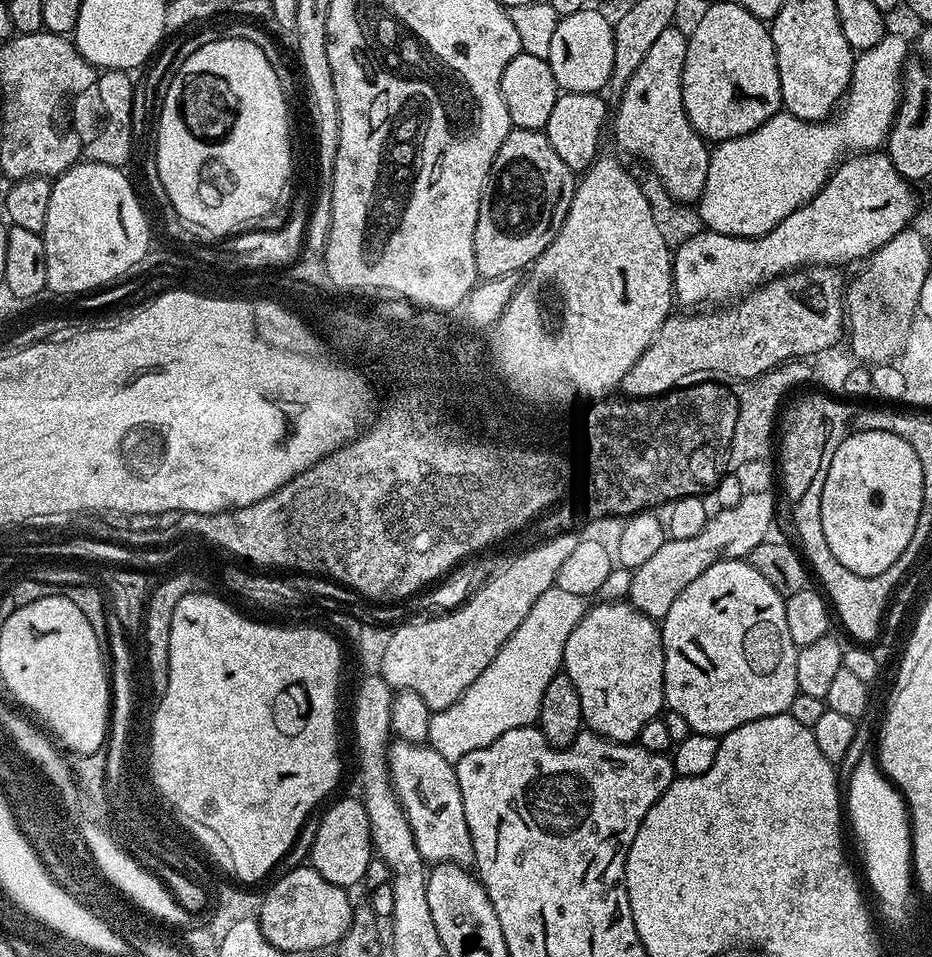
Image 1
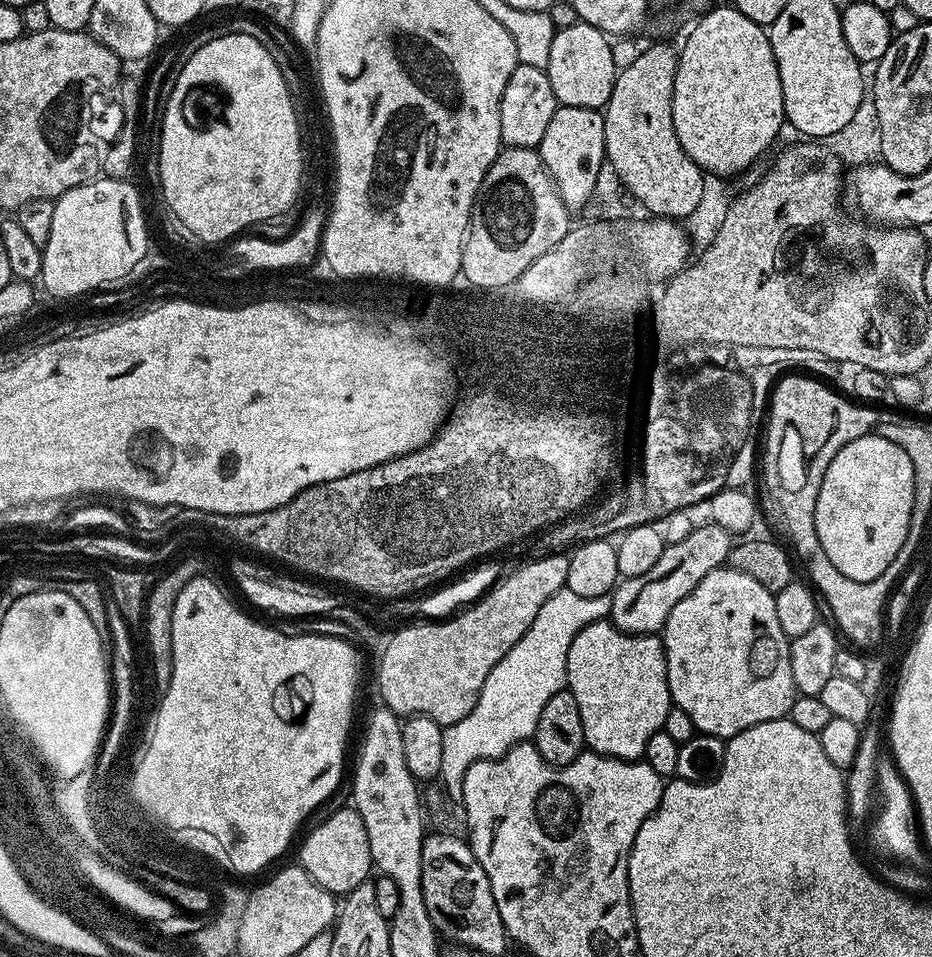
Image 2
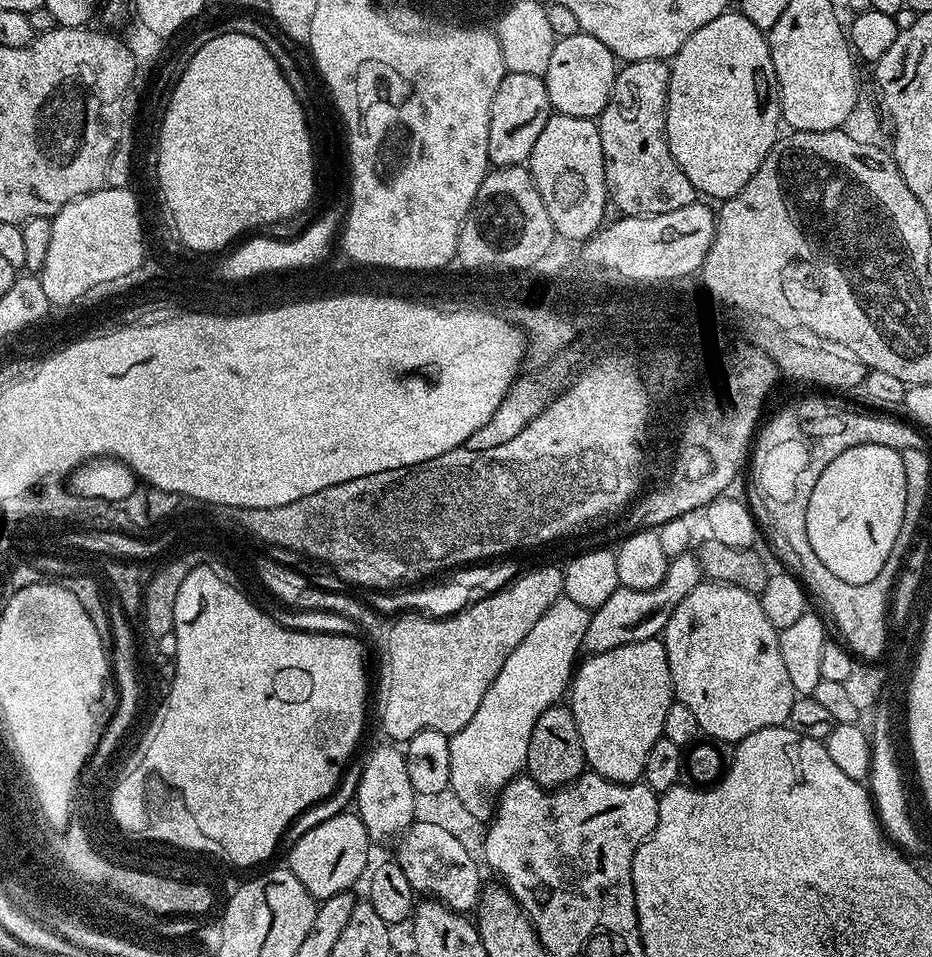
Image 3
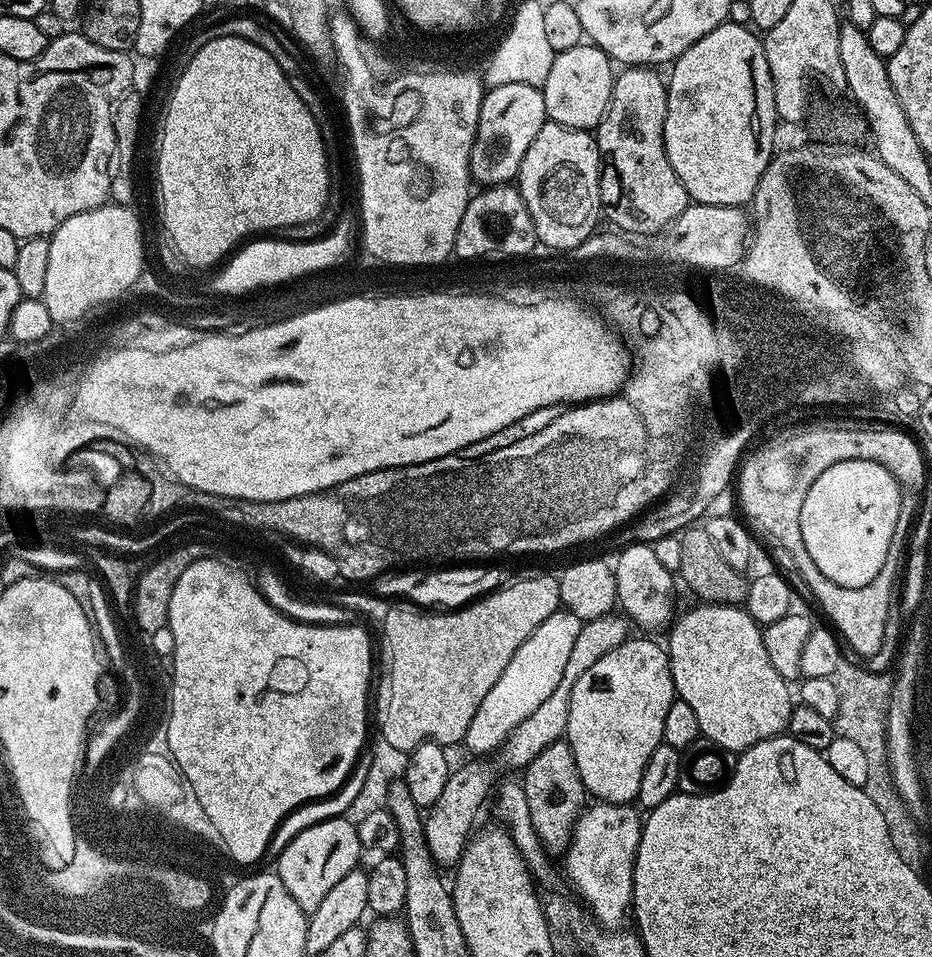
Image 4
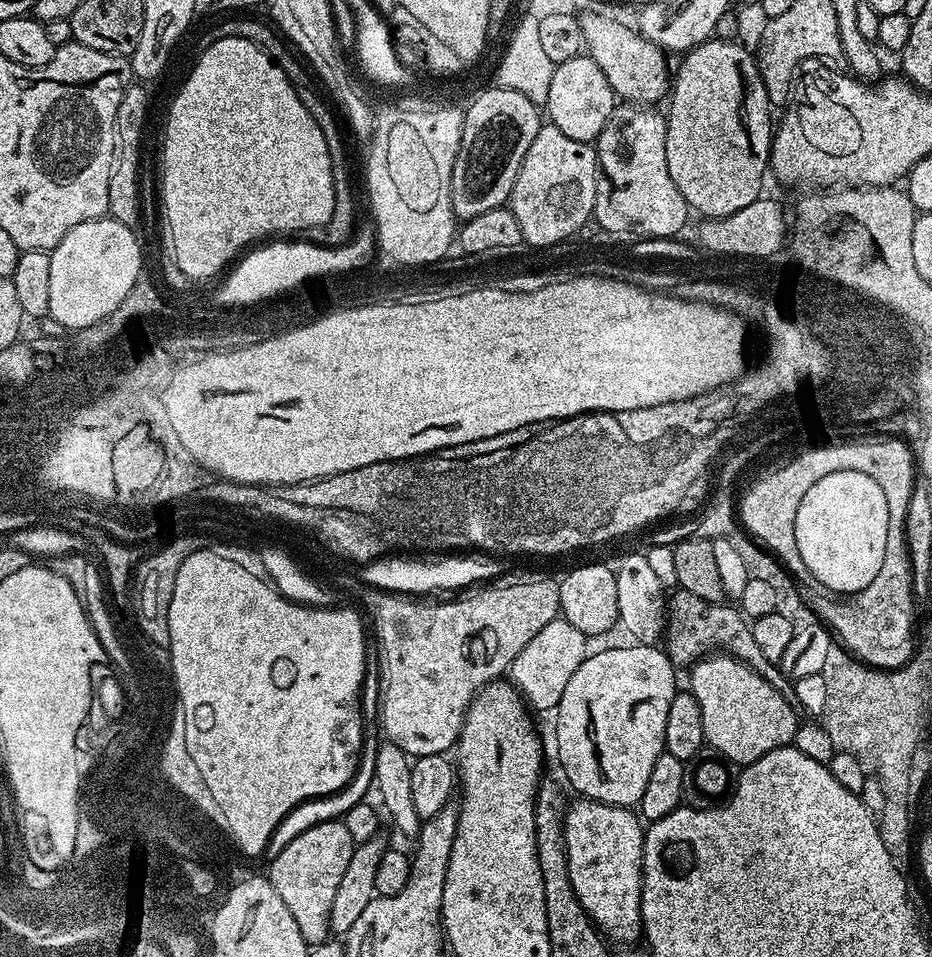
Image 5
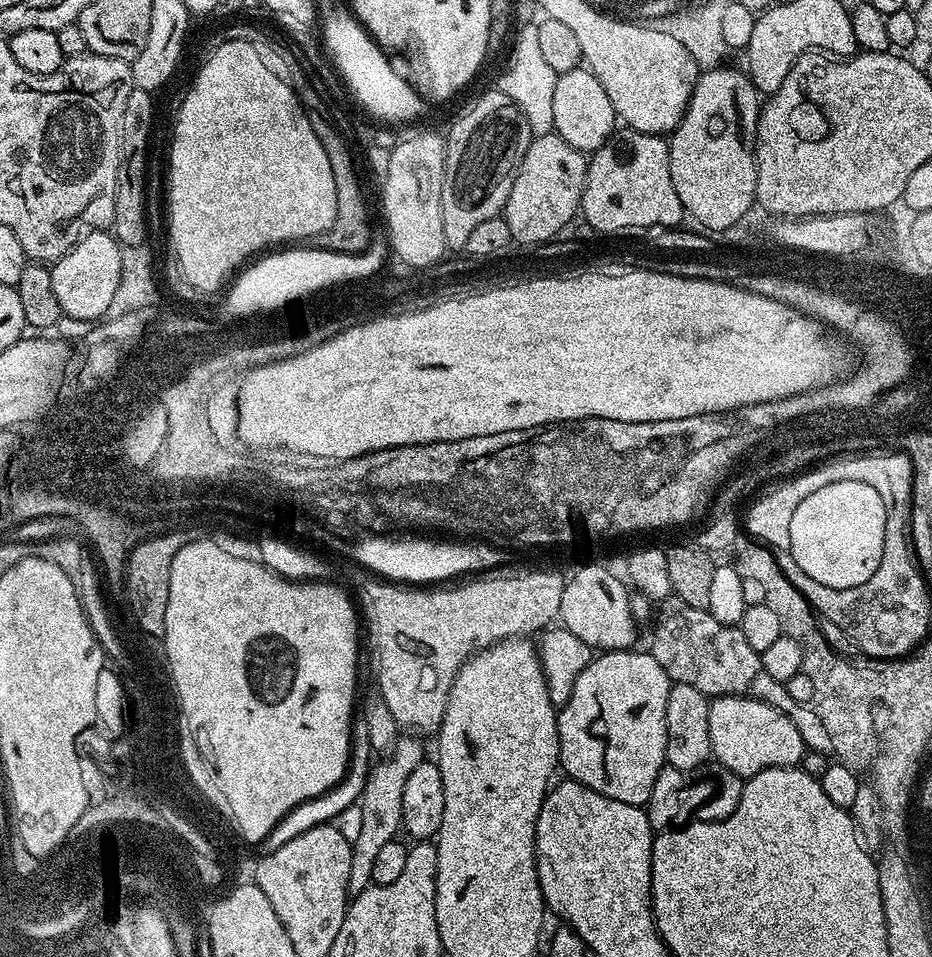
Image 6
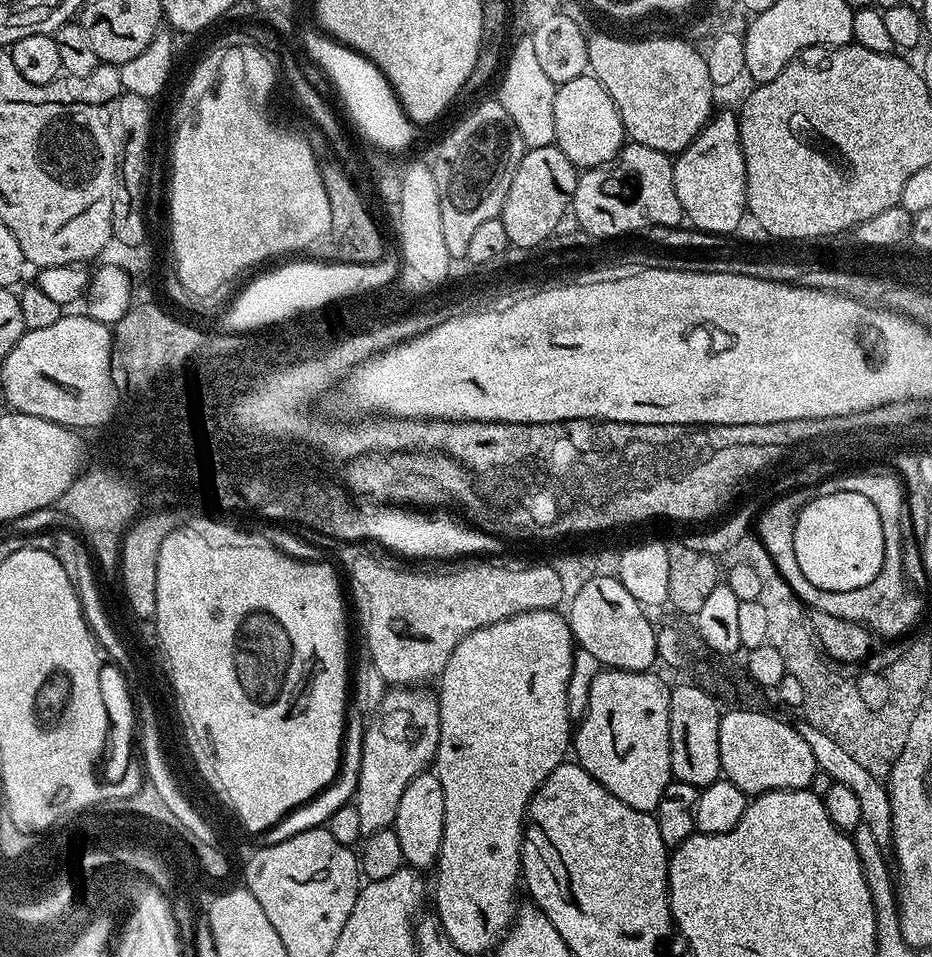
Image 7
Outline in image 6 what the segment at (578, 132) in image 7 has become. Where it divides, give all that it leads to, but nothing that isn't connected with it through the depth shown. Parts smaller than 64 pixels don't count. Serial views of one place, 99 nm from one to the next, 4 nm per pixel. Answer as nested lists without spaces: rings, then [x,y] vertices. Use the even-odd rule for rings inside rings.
[[[581,66],[557,75],[554,86],[554,122],[552,127],[555,135],[570,142],[580,152],[591,154],[603,144],[608,143],[618,124],[618,115],[611,105],[607,92],[602,88],[598,78],[589,72],[587,67]]]

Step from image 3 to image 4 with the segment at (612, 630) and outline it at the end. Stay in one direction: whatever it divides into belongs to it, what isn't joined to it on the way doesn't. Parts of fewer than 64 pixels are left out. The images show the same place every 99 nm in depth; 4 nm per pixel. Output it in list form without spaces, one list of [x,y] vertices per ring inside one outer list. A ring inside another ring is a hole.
[[[609,614],[581,623],[578,638],[570,650],[570,662],[566,662],[566,674],[562,674],[562,682],[558,682],[554,694],[550,694],[550,698],[546,698],[546,702],[542,702],[542,706],[538,706],[538,710],[530,714],[530,718],[523,720],[515,730],[508,733],[506,744],[507,748],[509,747],[510,759],[523,761],[525,756],[528,760],[538,758],[538,754],[542,754],[546,746],[550,746],[567,733],[570,718],[570,694],[574,690],[574,682],[578,682],[578,678],[582,678],[582,674],[586,674],[586,670],[590,670],[590,666],[594,666],[594,662],[598,662],[602,654],[610,654],[610,650],[622,646],[625,640],[629,639],[628,628],[630,629],[630,621],[624,614]],[[527,748],[528,753],[524,756]]]

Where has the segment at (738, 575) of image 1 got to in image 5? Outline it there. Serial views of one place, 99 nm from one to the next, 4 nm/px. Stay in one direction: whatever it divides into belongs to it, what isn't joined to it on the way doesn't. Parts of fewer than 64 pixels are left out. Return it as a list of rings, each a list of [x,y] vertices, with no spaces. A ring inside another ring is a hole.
[[[708,654],[699,659],[690,668],[692,697],[698,702],[698,710],[702,710],[702,730],[707,747],[726,754],[734,763],[741,766],[752,764],[758,758],[770,754],[770,750],[789,747],[795,738],[798,727],[797,709],[793,701],[787,700],[759,674],[743,661],[731,654]]]

